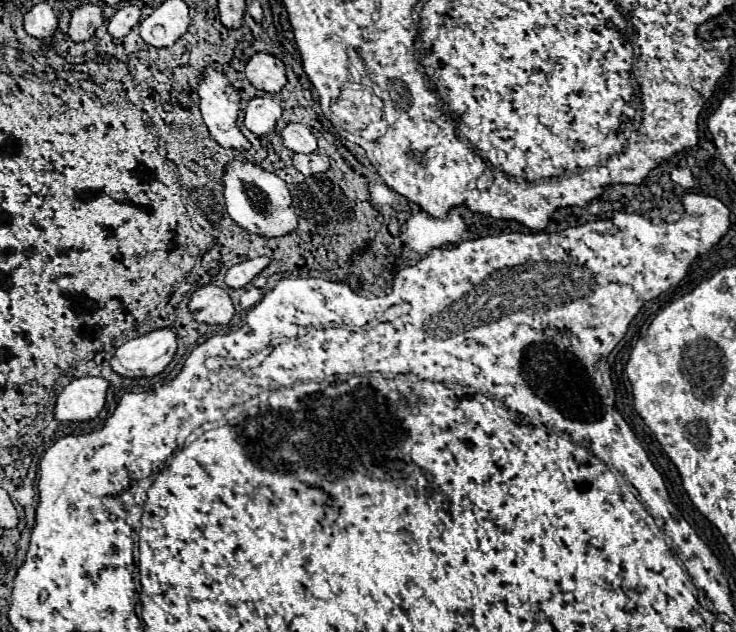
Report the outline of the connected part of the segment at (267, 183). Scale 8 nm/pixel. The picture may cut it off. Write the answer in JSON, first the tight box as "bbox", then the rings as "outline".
{"bbox":[224,160,298,238],"outline":[[[232,160],[224,166],[224,196],[226,196],[226,210],[230,218],[242,226],[248,232],[272,238],[272,236],[284,236],[296,230],[298,218],[294,214],[292,196],[286,186],[286,182],[276,176],[274,172],[264,170],[258,164]]]}

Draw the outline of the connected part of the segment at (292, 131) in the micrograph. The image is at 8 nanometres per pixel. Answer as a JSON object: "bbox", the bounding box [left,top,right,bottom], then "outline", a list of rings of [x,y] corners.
{"bbox":[282,124,316,154],"outline":[[[288,124],[282,130],[282,142],[286,148],[290,148],[292,152],[302,152],[302,154],[310,154],[316,152],[316,138],[314,134],[308,130],[308,126],[304,124]]]}

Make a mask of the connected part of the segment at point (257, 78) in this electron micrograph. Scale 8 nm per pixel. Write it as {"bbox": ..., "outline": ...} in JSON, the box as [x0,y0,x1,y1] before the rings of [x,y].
{"bbox":[246,52,288,94],"outline":[[[264,52],[250,58],[250,62],[246,64],[246,76],[254,88],[270,94],[280,92],[288,82],[282,60]]]}

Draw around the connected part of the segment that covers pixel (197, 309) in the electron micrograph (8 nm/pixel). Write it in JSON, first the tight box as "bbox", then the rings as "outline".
{"bbox":[190,284,234,324],"outline":[[[206,284],[198,288],[190,298],[190,312],[198,322],[228,324],[234,316],[234,304],[228,288]]]}

